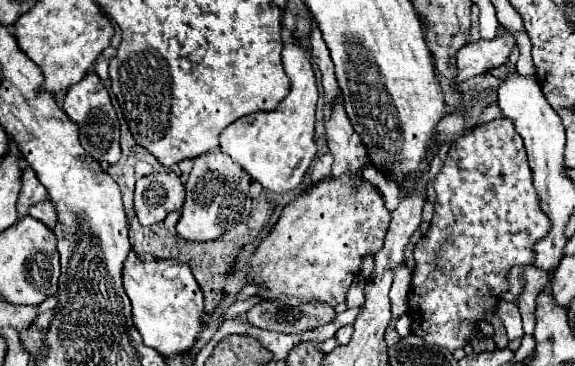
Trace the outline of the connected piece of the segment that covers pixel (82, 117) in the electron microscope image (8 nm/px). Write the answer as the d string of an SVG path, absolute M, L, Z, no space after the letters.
M93 70L81 82L77 82L75 86L71 86L67 90L67 96L65 96L65 102L63 102L63 110L73 122L77 122L79 140L81 140L81 144L87 150L89 156L93 156L101 164L115 164L119 160L119 156L121 156L121 148L119 148L119 118L117 118L117 112L113 108L109 90L105 88L101 78Z

